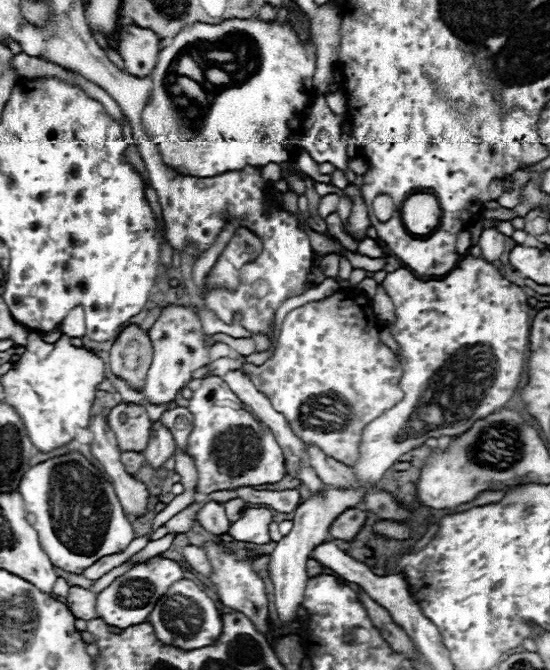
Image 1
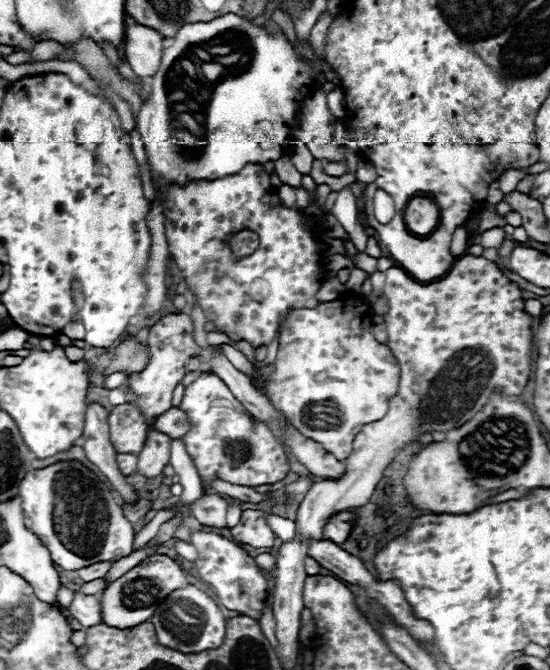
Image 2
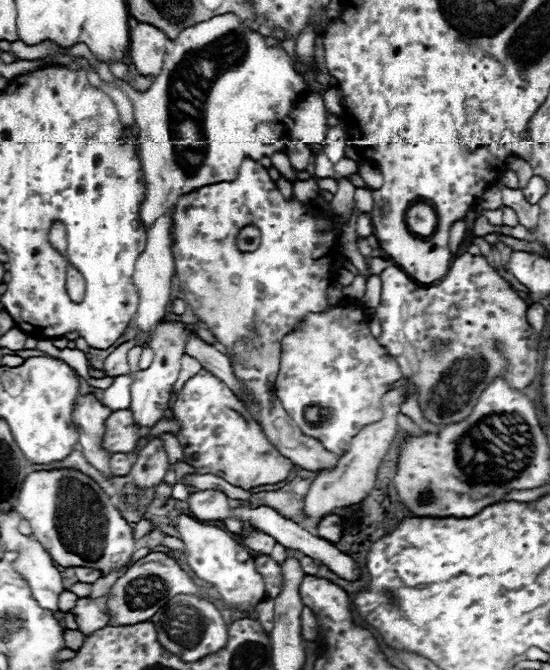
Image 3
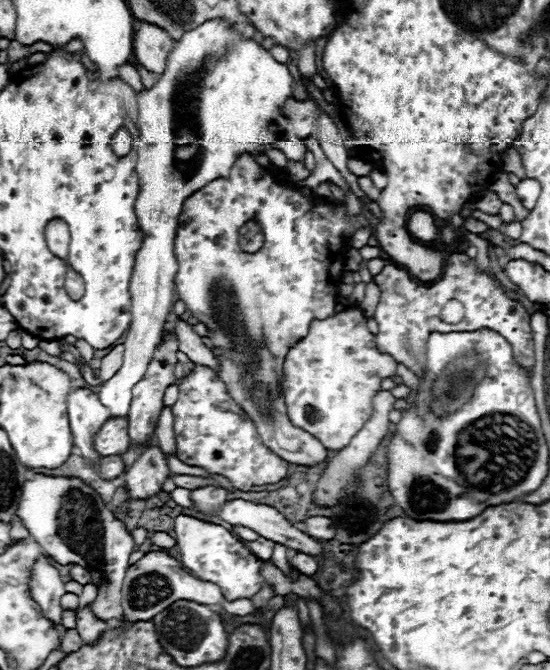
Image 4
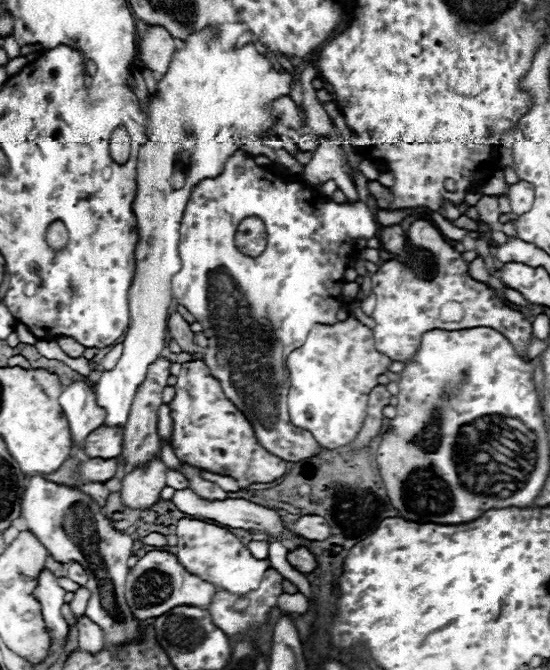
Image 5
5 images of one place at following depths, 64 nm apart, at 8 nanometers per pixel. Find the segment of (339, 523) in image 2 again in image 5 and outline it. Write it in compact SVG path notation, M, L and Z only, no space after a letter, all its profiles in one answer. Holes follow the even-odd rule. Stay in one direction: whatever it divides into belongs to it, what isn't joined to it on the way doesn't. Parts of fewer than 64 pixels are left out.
M302 516L288 526L294 534L300 534L306 540L326 540L330 536L330 526L322 516Z

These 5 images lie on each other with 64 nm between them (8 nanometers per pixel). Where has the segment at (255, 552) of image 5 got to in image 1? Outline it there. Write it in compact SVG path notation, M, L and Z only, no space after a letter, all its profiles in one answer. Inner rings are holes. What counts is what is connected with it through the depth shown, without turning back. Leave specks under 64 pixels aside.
M244 508L242 516L236 522L232 522L228 534L236 540L252 544L268 544L270 522L272 522L272 512L268 508Z

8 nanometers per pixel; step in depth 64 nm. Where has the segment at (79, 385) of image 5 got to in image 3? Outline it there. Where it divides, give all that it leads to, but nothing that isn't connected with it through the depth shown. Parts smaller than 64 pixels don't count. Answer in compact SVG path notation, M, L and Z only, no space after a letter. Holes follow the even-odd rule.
M78 400L78 406L74 410L74 422L78 426L78 442L80 452L86 456L86 460L98 468L108 480L116 478L110 470L110 452L102 446L102 438L106 432L106 420L112 414L108 406L104 406L100 400Z

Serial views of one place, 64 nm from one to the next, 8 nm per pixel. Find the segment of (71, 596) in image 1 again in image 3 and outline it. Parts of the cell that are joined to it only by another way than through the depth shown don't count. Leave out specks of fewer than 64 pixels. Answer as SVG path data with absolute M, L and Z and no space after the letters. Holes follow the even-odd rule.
M78 598L76 606L70 612L76 616L78 630L84 636L108 626L108 616L100 608L100 604L96 600L92 600L92 598Z

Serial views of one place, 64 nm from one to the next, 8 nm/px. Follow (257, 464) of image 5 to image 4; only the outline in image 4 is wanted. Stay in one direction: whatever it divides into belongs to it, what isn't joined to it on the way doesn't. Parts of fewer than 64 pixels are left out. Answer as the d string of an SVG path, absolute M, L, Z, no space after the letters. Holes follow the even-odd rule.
M198 364L194 372L182 380L178 390L178 402L172 406L172 414L178 458L184 464L200 466L208 474L224 476L242 492L248 492L252 486L280 482L288 476L290 464L264 446L254 422L232 400L226 384L216 372Z

